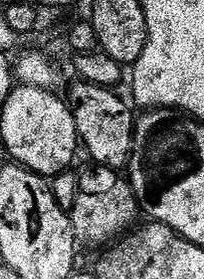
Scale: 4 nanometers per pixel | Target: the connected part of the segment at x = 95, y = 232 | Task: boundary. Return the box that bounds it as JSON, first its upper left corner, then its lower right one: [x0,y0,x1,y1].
[70,165,140,242]

